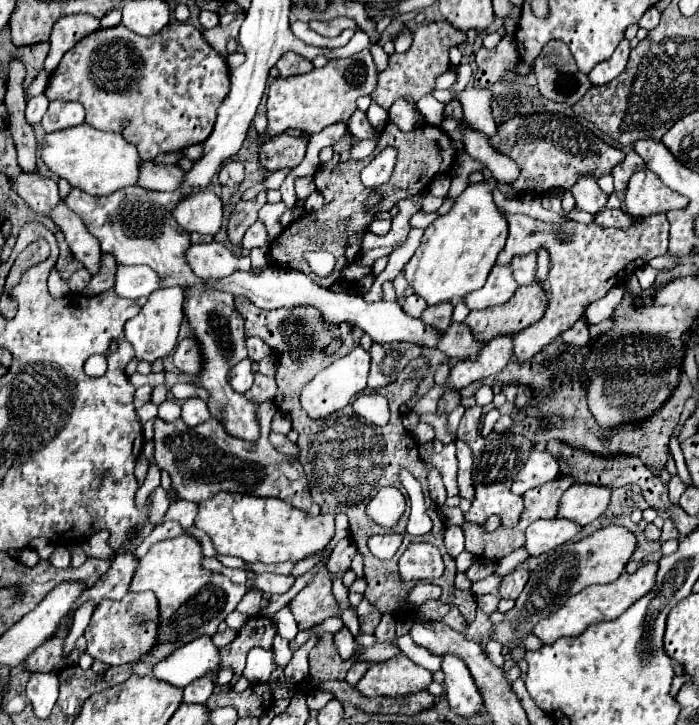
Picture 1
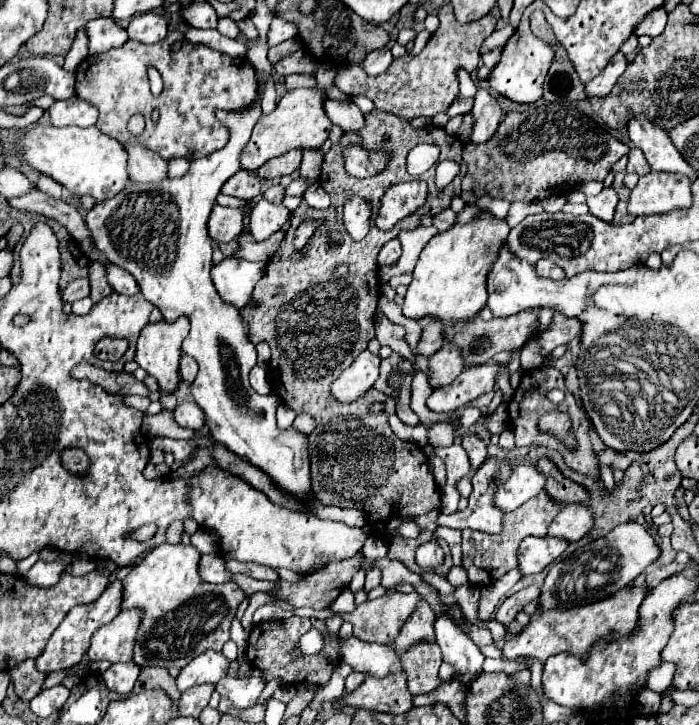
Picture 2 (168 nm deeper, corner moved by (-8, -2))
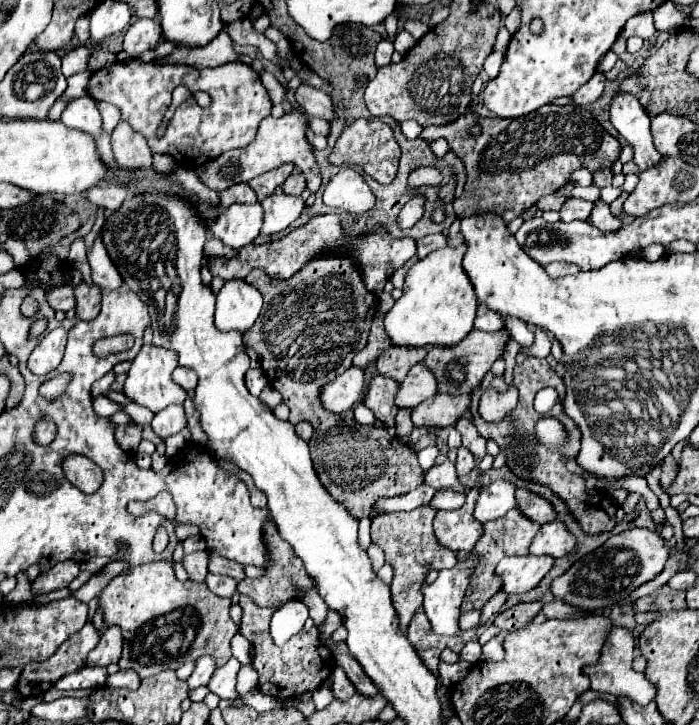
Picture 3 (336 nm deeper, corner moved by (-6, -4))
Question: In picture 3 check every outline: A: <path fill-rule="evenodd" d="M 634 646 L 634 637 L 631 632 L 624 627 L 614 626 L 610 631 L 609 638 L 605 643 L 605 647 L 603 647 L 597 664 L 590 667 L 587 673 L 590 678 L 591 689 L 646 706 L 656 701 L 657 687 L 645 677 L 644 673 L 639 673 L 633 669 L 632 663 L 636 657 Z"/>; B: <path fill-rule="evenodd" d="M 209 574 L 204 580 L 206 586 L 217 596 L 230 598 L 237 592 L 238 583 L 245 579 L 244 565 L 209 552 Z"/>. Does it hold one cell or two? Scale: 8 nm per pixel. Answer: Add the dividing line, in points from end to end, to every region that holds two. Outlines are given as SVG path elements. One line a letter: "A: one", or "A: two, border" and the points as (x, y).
A: one
B: two, border (209, 573), (229, 575), (237, 583)

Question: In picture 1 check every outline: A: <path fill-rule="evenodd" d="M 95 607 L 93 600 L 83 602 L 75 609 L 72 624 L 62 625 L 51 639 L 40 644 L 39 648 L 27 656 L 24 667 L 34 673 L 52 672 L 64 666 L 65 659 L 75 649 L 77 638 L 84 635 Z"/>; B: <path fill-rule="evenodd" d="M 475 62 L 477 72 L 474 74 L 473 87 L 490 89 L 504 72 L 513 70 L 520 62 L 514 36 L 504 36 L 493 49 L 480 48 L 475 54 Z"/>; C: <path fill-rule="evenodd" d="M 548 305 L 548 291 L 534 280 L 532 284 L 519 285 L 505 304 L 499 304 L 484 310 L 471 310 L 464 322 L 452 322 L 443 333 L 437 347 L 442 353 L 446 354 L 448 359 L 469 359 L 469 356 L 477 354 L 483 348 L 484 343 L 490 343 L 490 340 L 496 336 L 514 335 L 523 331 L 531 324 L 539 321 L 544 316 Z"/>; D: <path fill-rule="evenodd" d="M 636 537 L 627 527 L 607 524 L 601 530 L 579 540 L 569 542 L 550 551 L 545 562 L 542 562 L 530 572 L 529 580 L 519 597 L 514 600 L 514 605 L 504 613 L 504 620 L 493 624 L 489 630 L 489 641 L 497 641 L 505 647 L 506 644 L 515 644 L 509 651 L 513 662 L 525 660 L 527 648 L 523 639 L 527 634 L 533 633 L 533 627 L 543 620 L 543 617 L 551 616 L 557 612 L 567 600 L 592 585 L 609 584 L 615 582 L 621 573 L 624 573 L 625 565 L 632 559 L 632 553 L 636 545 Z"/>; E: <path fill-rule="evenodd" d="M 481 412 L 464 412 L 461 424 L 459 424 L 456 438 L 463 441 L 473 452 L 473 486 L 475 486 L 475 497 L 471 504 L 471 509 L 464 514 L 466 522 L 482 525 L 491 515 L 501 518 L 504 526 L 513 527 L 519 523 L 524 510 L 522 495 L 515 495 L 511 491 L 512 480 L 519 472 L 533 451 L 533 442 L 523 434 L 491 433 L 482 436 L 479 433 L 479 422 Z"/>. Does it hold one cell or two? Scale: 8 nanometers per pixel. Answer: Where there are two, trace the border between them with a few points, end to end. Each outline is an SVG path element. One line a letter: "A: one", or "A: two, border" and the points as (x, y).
A: two, border (71, 625), (63, 644), (64, 659)
B: one
C: two, border (463, 322), (473, 333), (483, 343)
D: one
E: one

